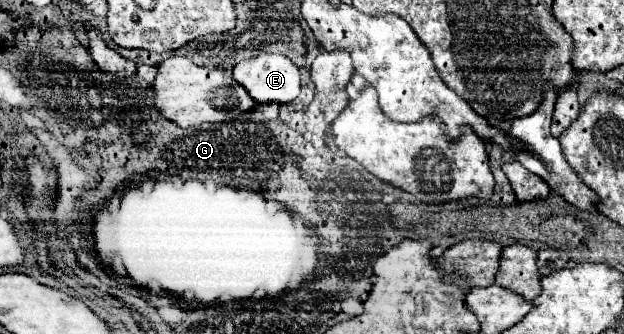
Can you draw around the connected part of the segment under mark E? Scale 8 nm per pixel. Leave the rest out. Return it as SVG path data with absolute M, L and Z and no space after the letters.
M262 52L252 60L244 60L234 66L234 80L246 88L250 98L258 104L290 104L300 94L300 72L298 66L282 54Z

